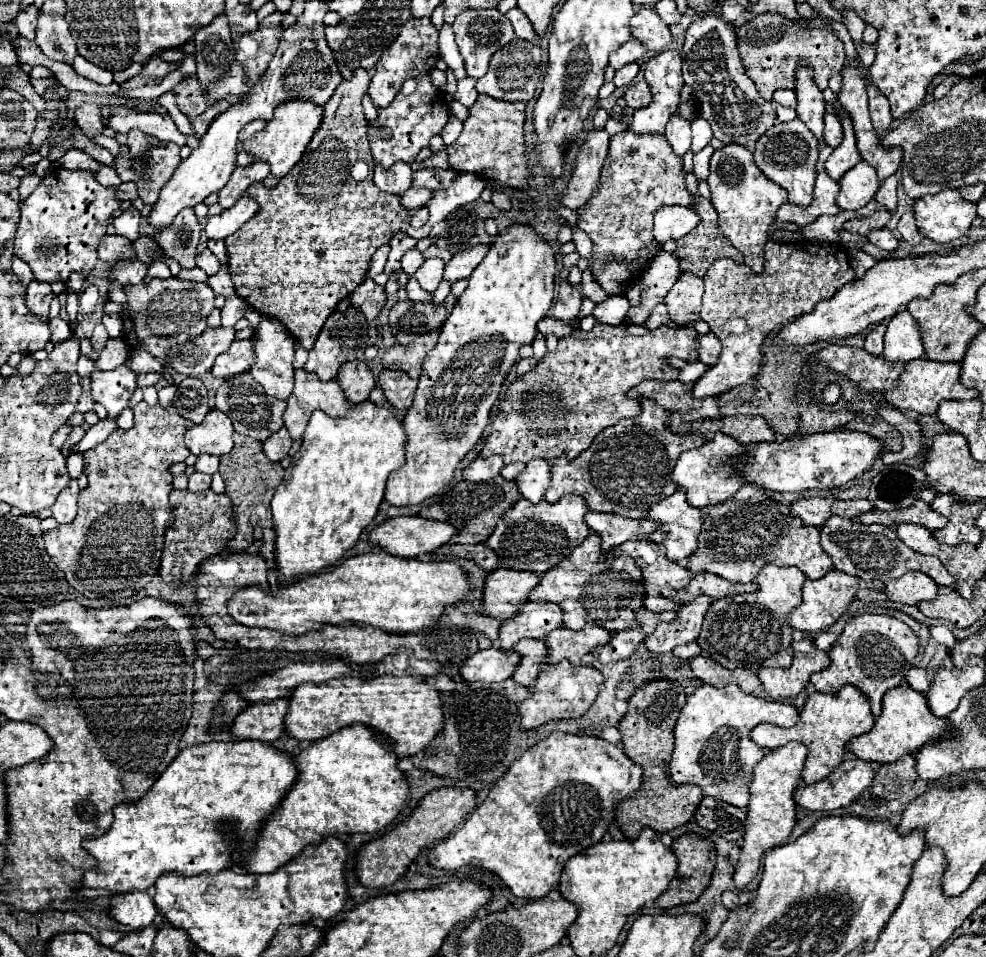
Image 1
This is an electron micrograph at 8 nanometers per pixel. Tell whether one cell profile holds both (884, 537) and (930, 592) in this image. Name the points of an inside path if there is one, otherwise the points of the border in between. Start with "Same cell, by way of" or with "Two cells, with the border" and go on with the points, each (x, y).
Two cells, with the border (884, 583), (901, 578), (906, 573), (919, 571), (933, 578), (939, 585)

